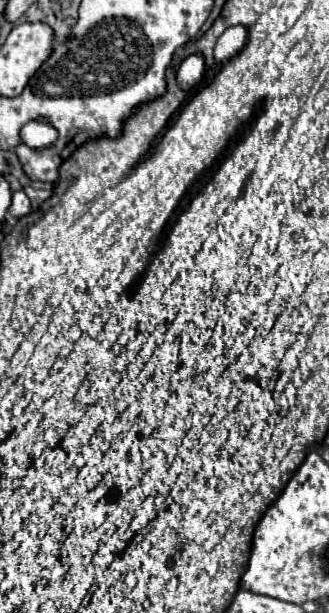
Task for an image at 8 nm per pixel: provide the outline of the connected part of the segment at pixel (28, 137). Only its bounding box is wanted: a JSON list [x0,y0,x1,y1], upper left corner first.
[21,119,57,151]

